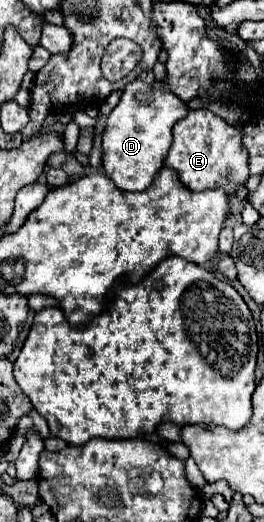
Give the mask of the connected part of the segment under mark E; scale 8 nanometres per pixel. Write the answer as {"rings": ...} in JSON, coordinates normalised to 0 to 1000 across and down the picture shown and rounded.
{"rings":[[[720,211],[689,230],[674,230],[652,245],[652,280],[629,295],[621,318],[674,330],[682,349],[720,364],[780,364],[780,360],[848,360],[871,375],[886,375],[909,352],[939,345],[939,291],[924,291],[909,249],[795,211]]]}

